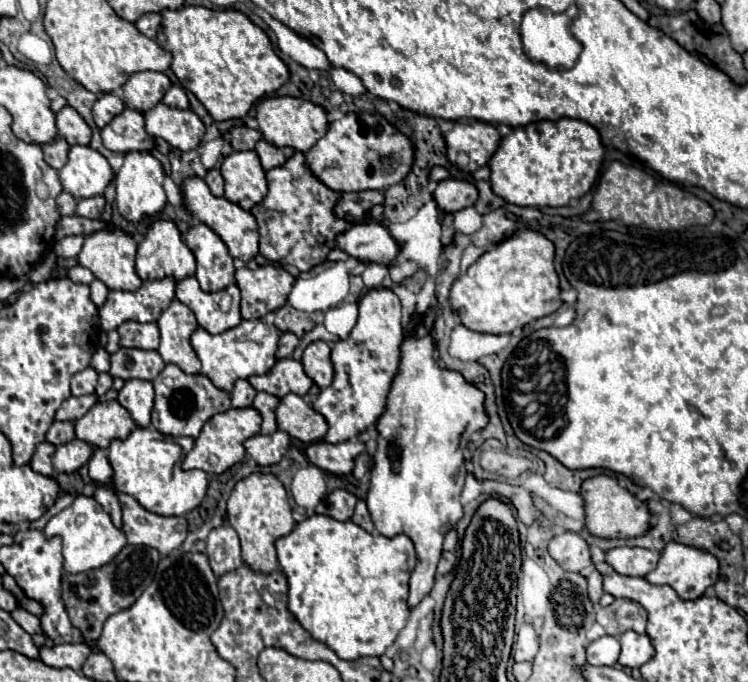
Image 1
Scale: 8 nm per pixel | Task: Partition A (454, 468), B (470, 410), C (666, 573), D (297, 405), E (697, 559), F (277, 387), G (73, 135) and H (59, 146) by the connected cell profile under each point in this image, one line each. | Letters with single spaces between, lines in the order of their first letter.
A B
C E
D
F
G
H

